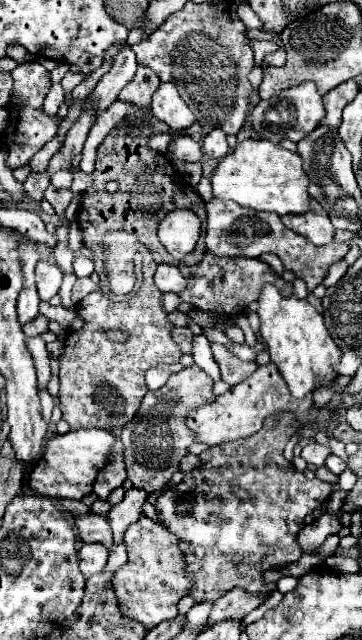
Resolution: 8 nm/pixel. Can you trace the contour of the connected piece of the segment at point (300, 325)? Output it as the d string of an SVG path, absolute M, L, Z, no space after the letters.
M263 284L257 302L257 314L261 318L261 338L271 352L271 362L277 364L291 394L295 398L303 398L317 386L333 380L333 366L341 360L341 350L331 340L323 316L307 300L301 300L293 294L281 296L273 284Z

